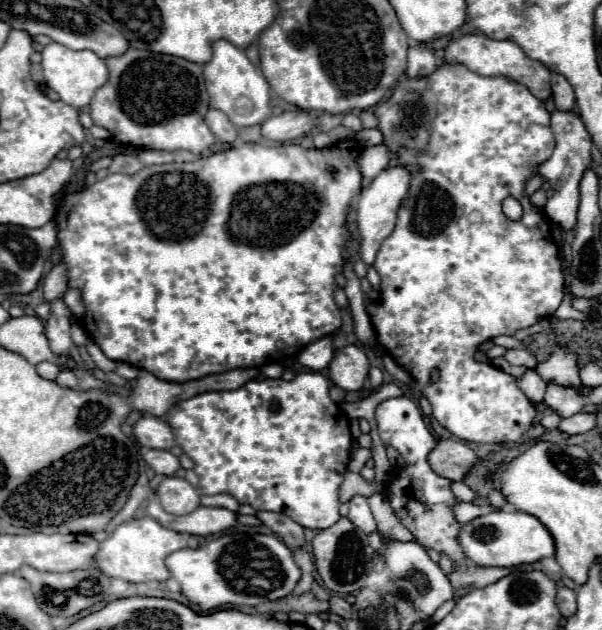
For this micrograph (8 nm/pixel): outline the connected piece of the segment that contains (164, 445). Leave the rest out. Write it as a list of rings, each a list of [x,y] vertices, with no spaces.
[[[141,416],[133,426],[133,436],[139,440],[141,446],[169,450],[175,444],[175,436],[165,420],[155,416]]]

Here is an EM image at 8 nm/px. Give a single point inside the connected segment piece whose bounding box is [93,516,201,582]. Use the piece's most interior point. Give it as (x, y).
(135, 551)

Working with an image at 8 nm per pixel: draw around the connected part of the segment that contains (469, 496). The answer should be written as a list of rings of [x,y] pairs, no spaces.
[[[451,482],[451,492],[455,494],[455,498],[457,500],[461,500],[461,502],[475,502],[475,492],[469,488],[469,486],[465,486],[463,482]]]

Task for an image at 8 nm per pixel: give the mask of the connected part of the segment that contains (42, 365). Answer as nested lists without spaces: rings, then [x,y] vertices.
[[[39,362],[39,364],[37,364],[37,372],[39,372],[39,376],[45,378],[45,380],[55,380],[57,374],[59,374],[59,366],[53,364],[53,362]]]

